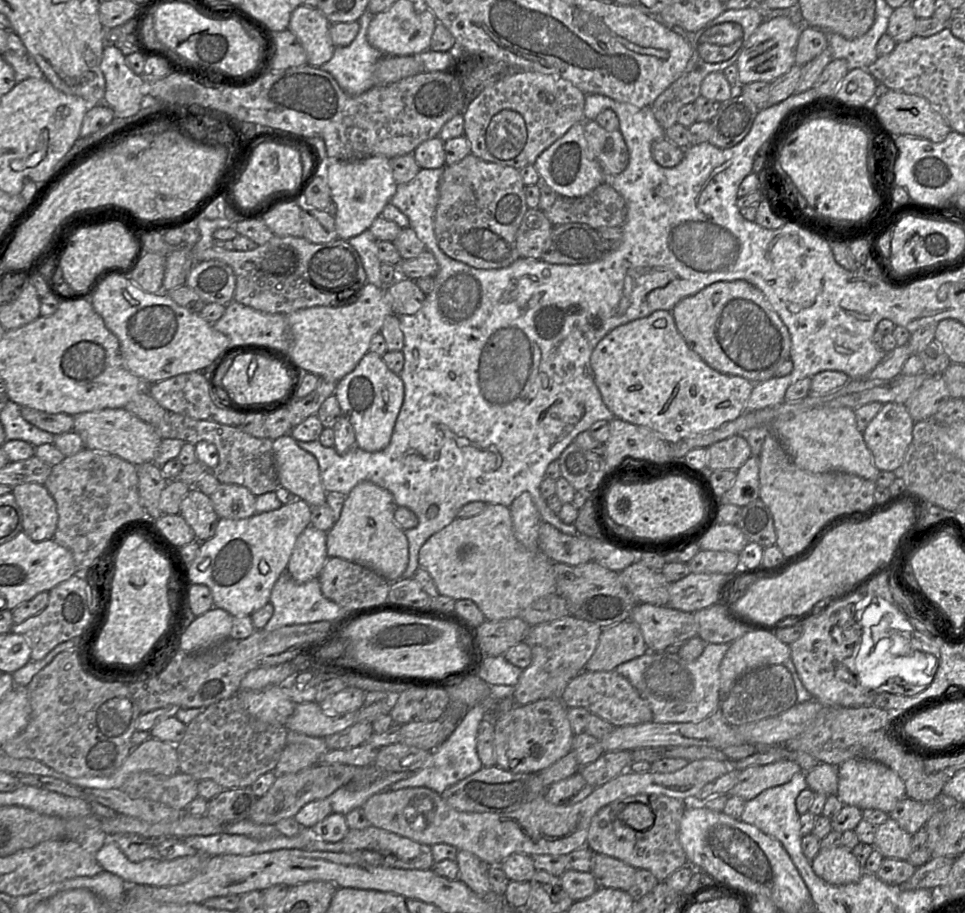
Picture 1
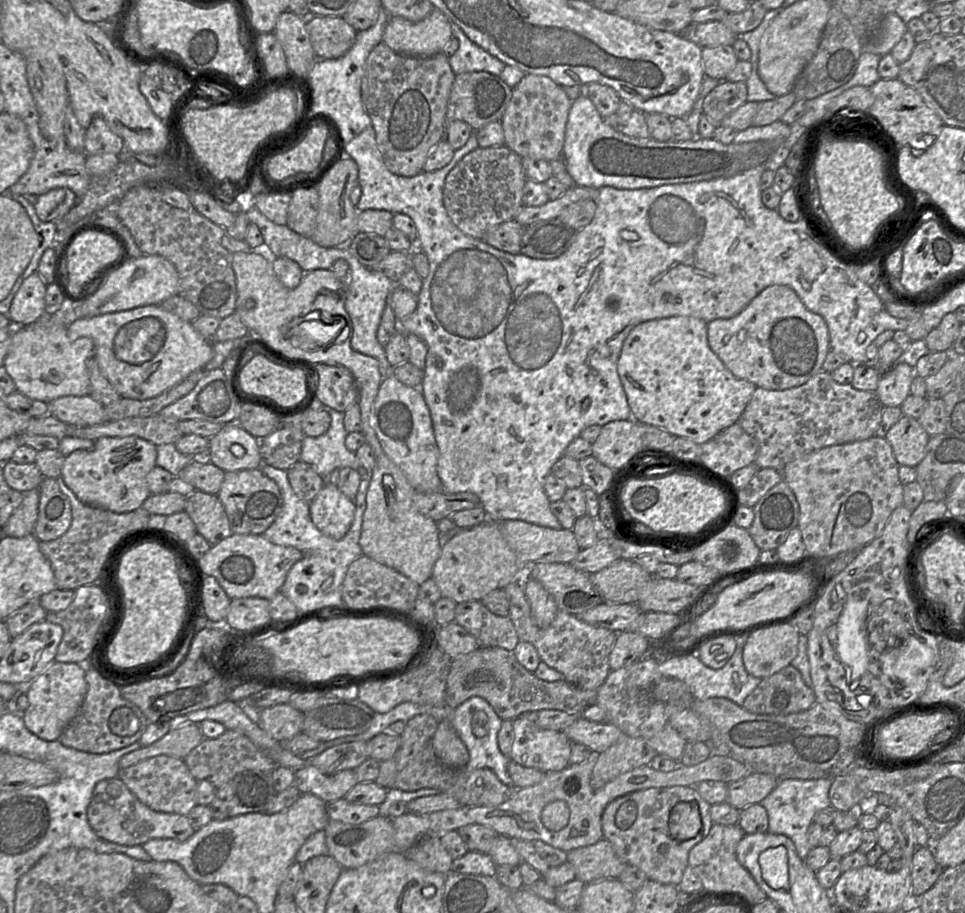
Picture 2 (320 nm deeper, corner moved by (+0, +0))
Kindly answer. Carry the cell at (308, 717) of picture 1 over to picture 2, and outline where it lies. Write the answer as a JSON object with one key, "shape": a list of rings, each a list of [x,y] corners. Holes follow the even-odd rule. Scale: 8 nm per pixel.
{"shape":[[[288,704],[261,710],[259,725],[273,739],[287,742],[303,731],[304,713]]]}

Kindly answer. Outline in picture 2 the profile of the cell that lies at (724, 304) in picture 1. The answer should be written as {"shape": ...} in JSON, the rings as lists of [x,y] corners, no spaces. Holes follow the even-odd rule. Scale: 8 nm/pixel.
{"shape":[[[787,285],[768,286],[736,316],[708,322],[707,338],[710,348],[734,376],[769,390],[804,384],[822,370],[830,350],[826,321],[810,311]]]}

